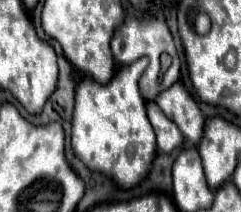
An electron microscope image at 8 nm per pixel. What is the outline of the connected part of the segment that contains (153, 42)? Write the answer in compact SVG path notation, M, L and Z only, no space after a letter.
M126 16L122 26L118 26L112 36L112 54L118 64L132 64L142 56L148 56L150 64L140 78L140 90L146 100L154 100L162 90L166 90L180 78L178 52L176 52L176 46L174 46L174 40L172 40L172 34L170 34L166 22L160 18Z

